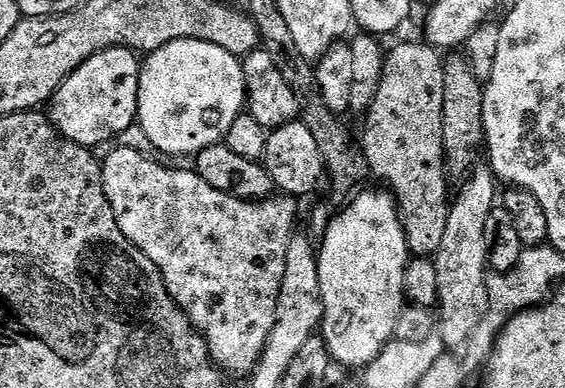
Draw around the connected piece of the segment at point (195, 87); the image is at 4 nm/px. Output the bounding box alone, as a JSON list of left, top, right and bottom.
[137,39,247,157]

